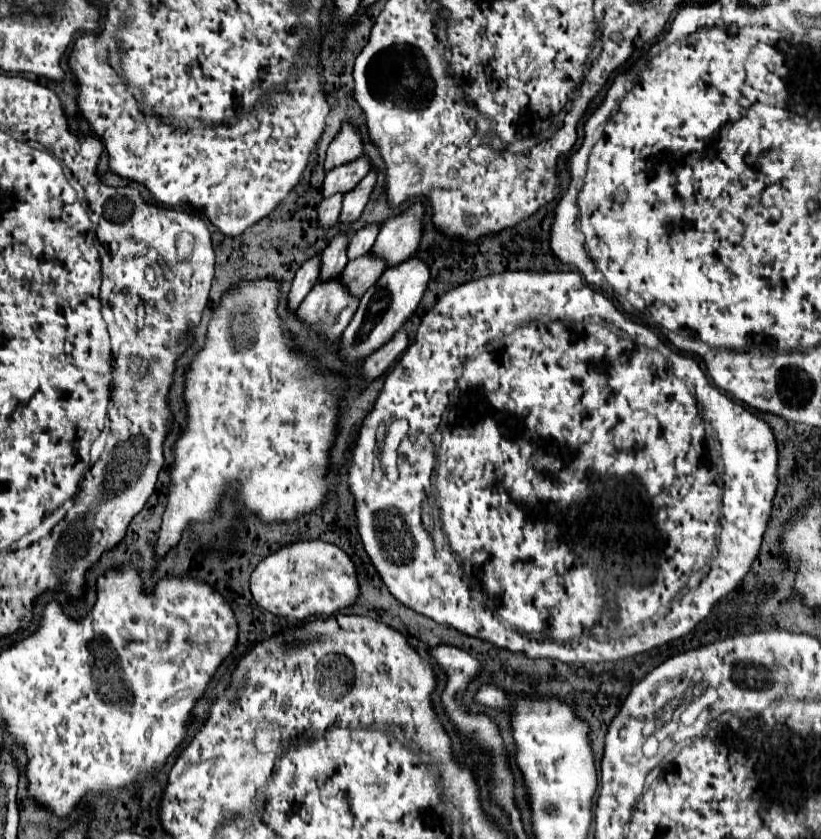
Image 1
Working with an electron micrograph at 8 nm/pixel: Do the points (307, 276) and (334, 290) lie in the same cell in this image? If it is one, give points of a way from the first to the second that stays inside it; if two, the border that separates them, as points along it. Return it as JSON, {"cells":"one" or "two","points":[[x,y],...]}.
{"cells":"two","points":[[296,311],[297,308],[302,304],[302,301],[306,298],[306,295],[312,290],[312,287],[314,287],[314,285],[319,281]]}

